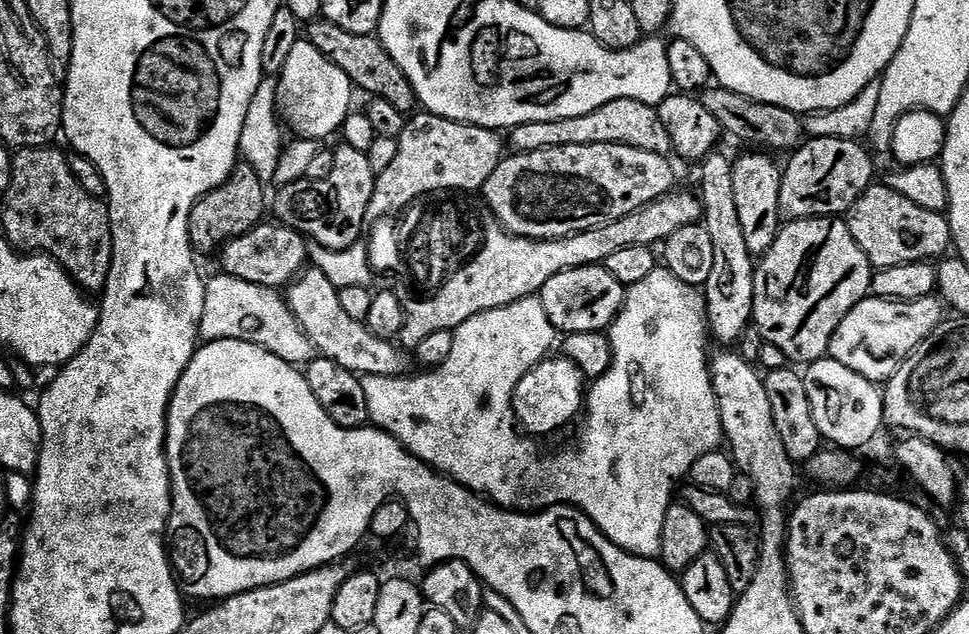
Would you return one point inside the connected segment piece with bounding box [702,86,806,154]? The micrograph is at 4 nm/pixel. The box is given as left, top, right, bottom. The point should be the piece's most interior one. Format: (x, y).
(764, 125)

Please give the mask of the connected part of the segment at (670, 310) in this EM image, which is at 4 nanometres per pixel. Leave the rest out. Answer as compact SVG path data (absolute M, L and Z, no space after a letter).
M663 266L655 268L647 278L642 278L642 282L627 285L622 310L617 314L616 320L608 332L608 341L612 343L612 365L606 375L600 376L591 385L590 399L586 404L586 412L589 412L588 425L585 426L584 433L580 436L580 444L574 445L573 448L564 448L561 452L554 453L553 456L544 456L541 460L536 460L536 448L532 445L535 443L522 435L518 417L512 411L512 390L514 387L512 372L516 372L515 374L529 372L536 363L549 355L548 350L553 346L555 338L558 338L557 330L546 317L546 310L538 298L519 300L501 308L486 310L482 314L462 322L462 326L454 329L454 346L450 350L450 358L446 358L446 362L442 362L440 368L421 371L421 376L405 374L402 376L363 377L362 390L366 390L369 421L375 427L383 428L395 440L401 440L405 448L424 461L429 468L435 468L437 472L455 480L456 483L462 484L466 488L472 489L473 492L487 498L491 503L505 510L512 510L517 506L524 505L571 504L572 507L579 508L581 512L586 513L600 527L601 534L610 538L610 542L614 542L619 548L625 548L628 552L633 552L635 556L659 557L660 547L662 546L662 526L666 522L668 509L674 503L672 491L676 488L676 480L682 479L683 476L685 479L691 473L696 459L707 452L717 451L724 440L724 427L720 421L720 407L716 401L714 386L712 385L710 356L709 353L704 353L708 348L708 340L710 344L704 293L699 287L683 284L671 270Z

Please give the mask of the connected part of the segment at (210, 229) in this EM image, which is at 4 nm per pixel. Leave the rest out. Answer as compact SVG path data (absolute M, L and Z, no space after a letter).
M245 162L237 163L236 169L228 176L225 184L210 190L210 194L203 196L194 206L194 210L190 210L188 233L190 234L193 249L200 254L203 254L203 252L219 253L225 244L230 243L230 241L242 234L246 234L251 228L255 228L257 224L265 219L266 200L264 204L264 190L266 190L266 184L259 180L258 174L254 172L251 166Z

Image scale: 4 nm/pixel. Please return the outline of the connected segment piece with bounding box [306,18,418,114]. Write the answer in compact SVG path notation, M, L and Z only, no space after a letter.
M317 18L307 25L306 39L315 48L322 50L322 54L326 54L326 58L330 58L330 62L334 62L334 66L338 66L338 70L342 70L342 74L346 74L346 78L350 78L350 82L359 91L361 88L368 92L369 97L386 98L390 106L402 110L405 114L411 113L412 107L417 107L416 91L410 86L406 74L398 70L398 62L390 58L390 54L375 35L350 34L350 30L334 26L334 22Z

